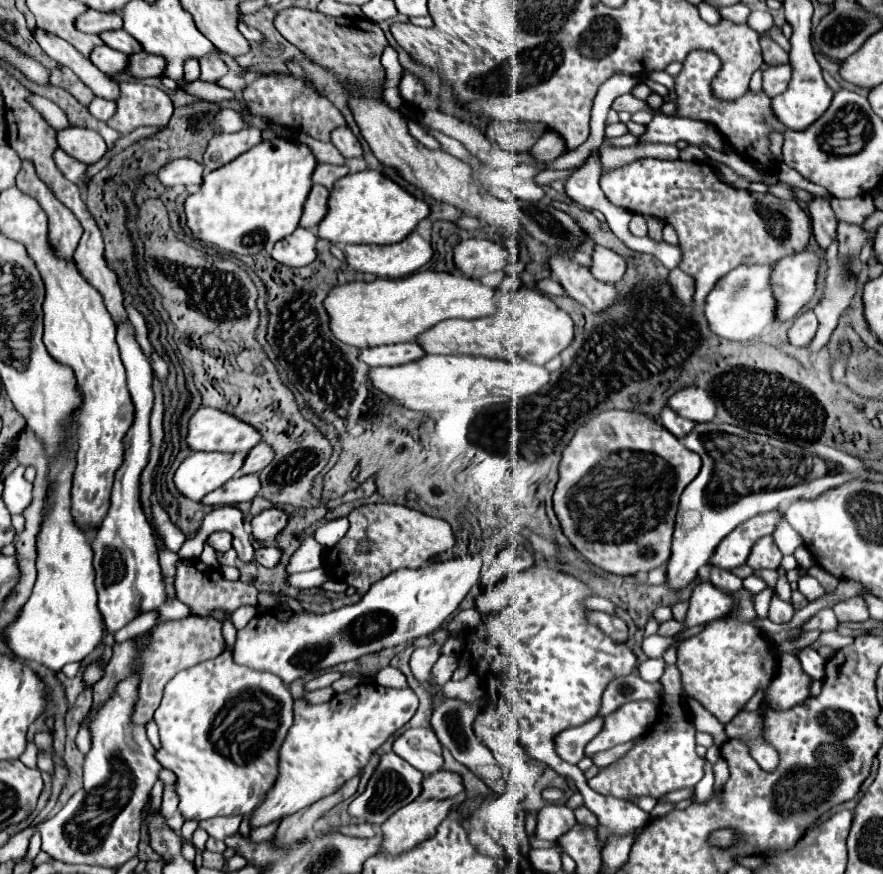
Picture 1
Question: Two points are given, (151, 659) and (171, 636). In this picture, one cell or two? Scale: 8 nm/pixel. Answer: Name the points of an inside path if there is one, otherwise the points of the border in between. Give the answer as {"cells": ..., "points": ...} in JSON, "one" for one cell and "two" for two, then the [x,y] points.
{"cells":"one","points":[[165,651]]}

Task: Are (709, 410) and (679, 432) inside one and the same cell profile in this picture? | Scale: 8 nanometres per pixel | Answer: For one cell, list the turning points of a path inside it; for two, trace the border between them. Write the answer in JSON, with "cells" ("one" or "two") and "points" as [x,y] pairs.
{"cells":"two","points":[[667,405],[678,416],[681,416],[682,418],[687,418],[688,420],[692,420],[692,422],[695,423]]}

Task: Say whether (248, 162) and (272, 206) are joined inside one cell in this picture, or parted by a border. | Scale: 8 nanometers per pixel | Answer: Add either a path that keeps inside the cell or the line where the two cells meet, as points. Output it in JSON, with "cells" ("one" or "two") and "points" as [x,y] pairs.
{"cells":"one","points":[[250,187],[272,199]]}

